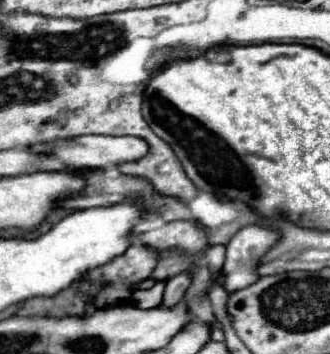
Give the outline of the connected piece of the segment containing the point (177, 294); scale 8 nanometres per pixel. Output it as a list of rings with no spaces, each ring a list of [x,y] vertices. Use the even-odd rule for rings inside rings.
[[[189,272],[179,274],[179,276],[175,276],[175,278],[171,278],[171,280],[167,282],[165,294],[163,294],[163,304],[165,304],[165,308],[173,308],[173,306],[177,306],[177,304],[183,300],[183,294],[185,294],[185,290],[189,288],[189,282],[191,282]]]

